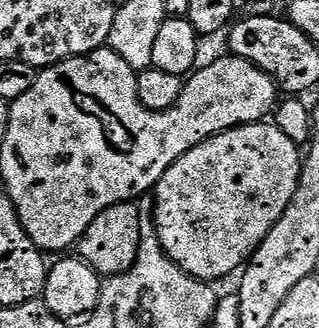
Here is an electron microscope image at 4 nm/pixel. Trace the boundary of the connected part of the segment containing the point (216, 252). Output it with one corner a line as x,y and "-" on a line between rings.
268,121
247,123
244,127
235,127
229,131
211,135
206,141
194,145
194,149
190,149
182,157
178,157
178,161
174,161
174,165
170,165
170,169
166,169
166,173
156,182
154,188
154,196
156,195
154,222
164,251
183,271
200,279
203,283
215,284
216,279
224,279
227,275
232,274
235,276
251,260
252,255
259,249
260,242
267,237
270,229
274,229
274,225
280,220
282,213
286,213
286,205
290,205
290,201
298,189
301,162
301,148
294,141
290,141
290,137
286,137
286,133
282,133

